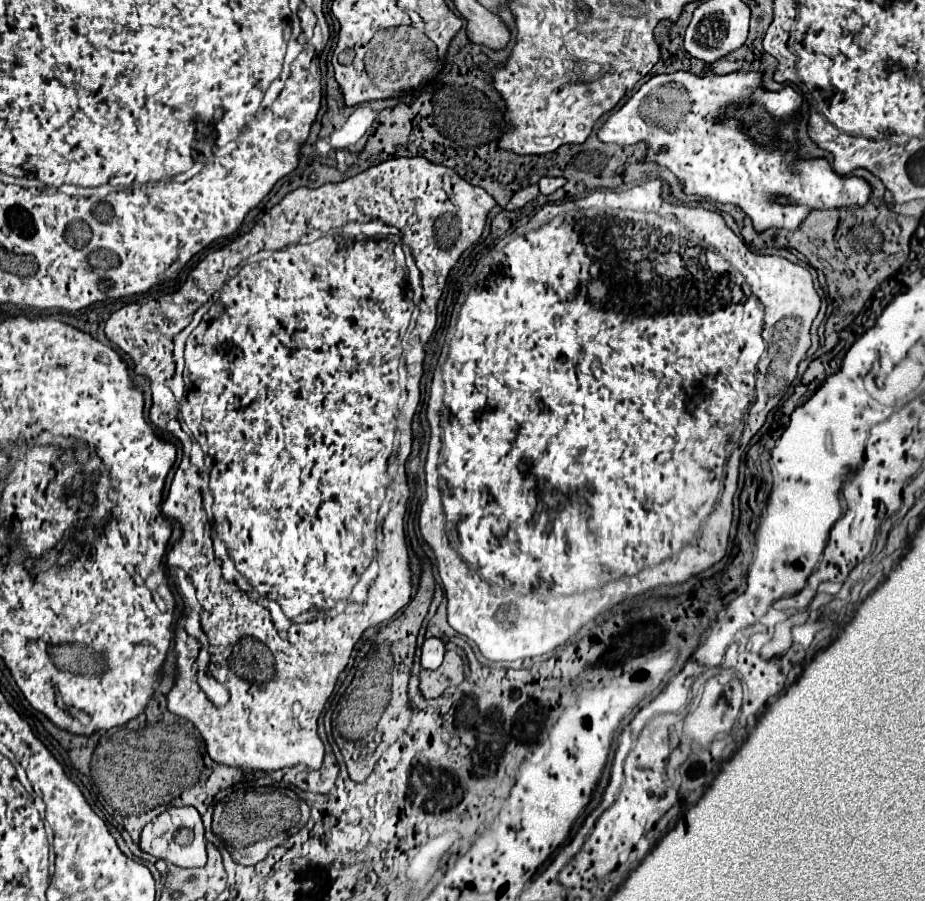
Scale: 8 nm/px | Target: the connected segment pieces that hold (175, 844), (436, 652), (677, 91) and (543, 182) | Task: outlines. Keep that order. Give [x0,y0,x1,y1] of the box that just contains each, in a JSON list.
[[138,806,206,868],[420,638,444,670],[598,72,872,232],[538,178,566,196]]

